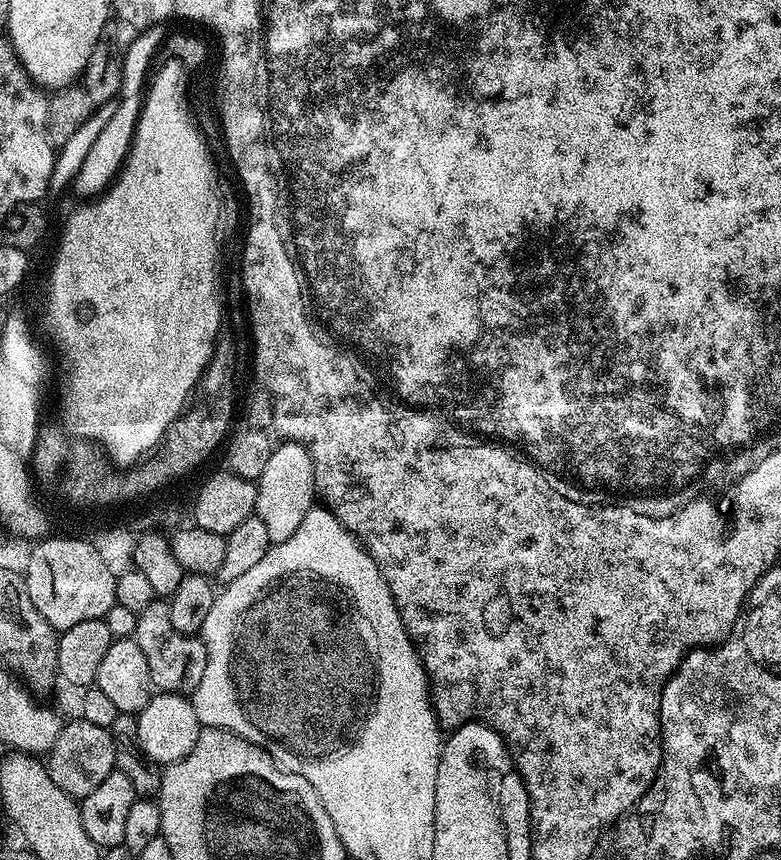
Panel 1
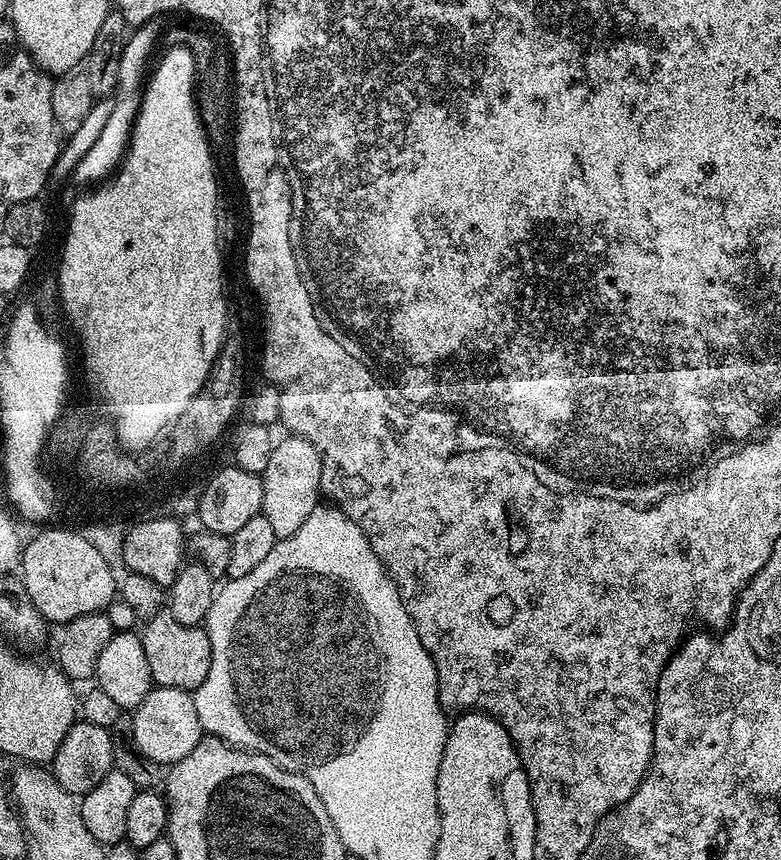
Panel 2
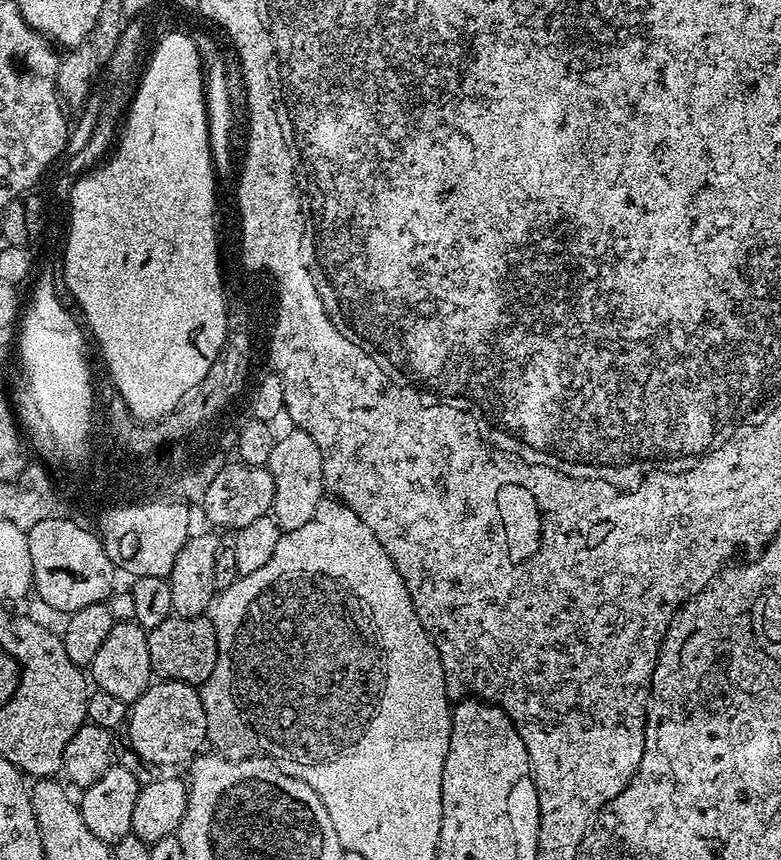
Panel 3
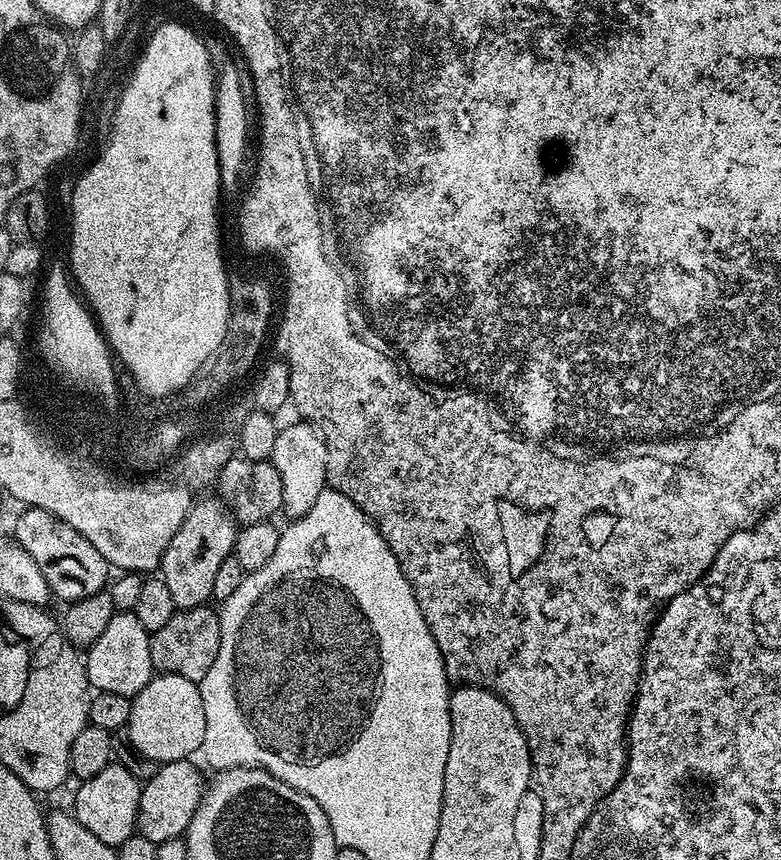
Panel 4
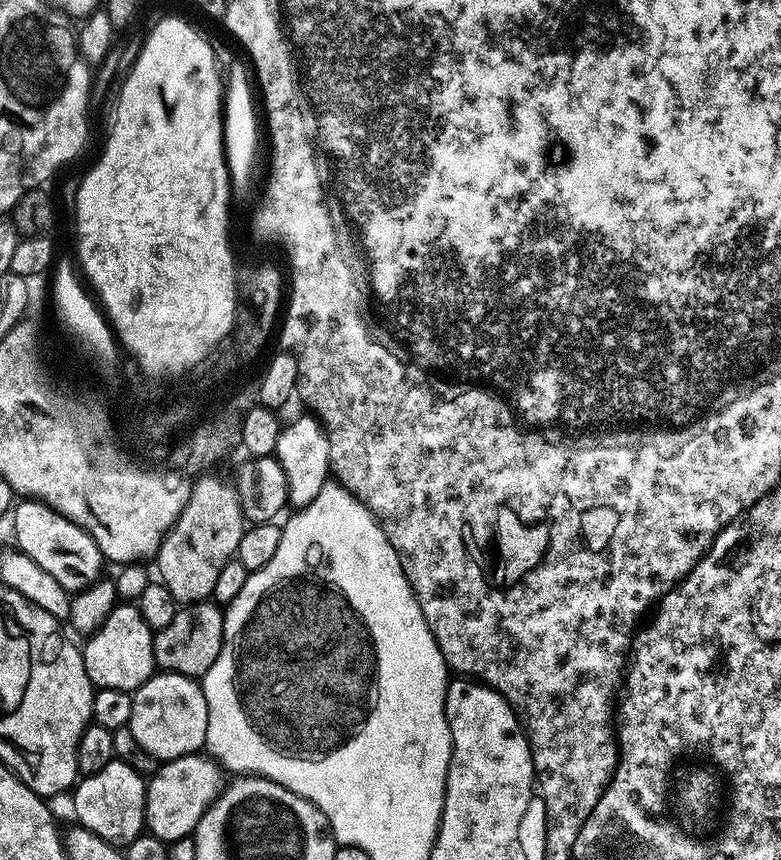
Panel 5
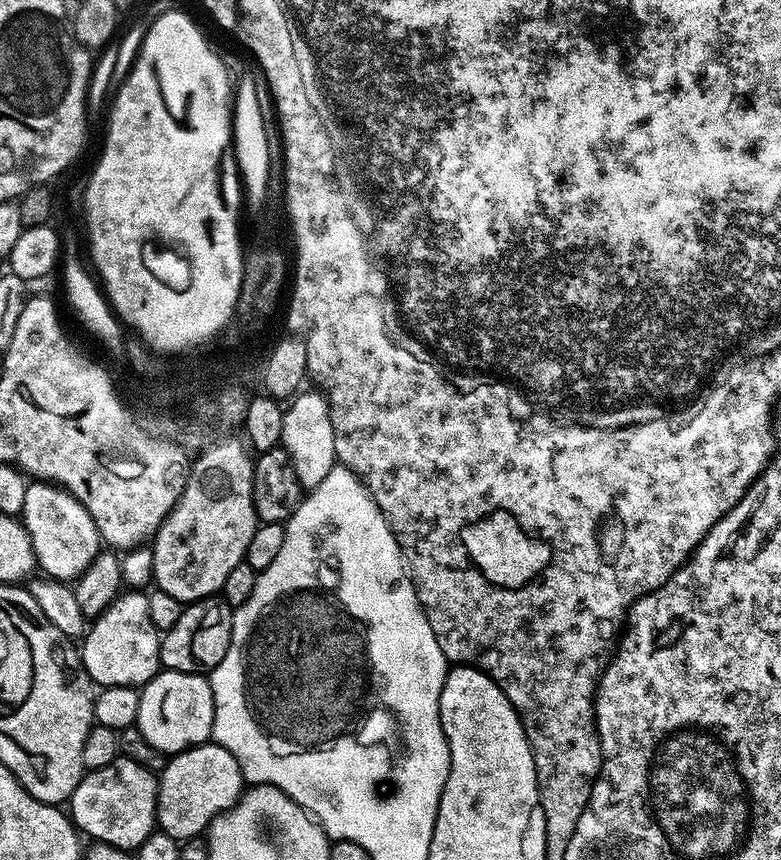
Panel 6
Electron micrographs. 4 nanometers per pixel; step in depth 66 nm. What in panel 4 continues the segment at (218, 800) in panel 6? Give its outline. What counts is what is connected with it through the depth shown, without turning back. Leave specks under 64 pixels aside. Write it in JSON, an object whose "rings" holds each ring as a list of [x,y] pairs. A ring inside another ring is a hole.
{"rings":[[[191,759],[161,763],[157,767],[154,778],[143,781],[136,832],[150,838],[150,842],[155,844],[170,842],[170,838],[181,838],[187,833],[206,787],[206,780],[200,777],[199,770],[192,763]]]}

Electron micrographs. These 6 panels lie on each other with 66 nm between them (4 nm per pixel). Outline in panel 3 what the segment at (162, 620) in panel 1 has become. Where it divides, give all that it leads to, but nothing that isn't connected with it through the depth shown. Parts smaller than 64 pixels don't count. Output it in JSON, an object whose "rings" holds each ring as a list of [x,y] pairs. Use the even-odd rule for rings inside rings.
{"rings":[[[173,614],[162,622],[162,626],[148,632],[148,645],[153,677],[202,686],[210,674],[214,674],[214,666],[218,662],[216,627],[207,615],[186,618]]]}

